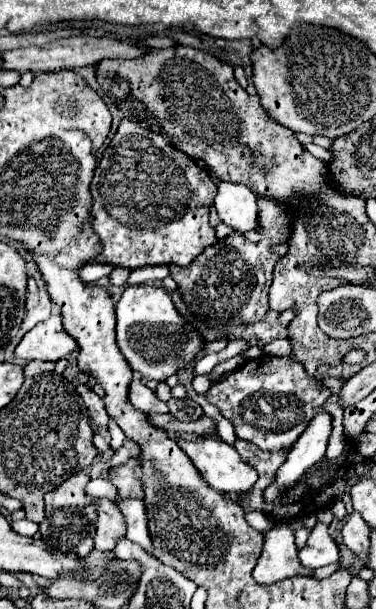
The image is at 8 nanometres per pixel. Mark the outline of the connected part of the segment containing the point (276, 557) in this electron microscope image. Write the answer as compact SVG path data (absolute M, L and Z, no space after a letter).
M281 523L265 533L263 553L253 569L253 577L257 583L269 585L293 575L313 575L313 569L299 565L293 529Z

